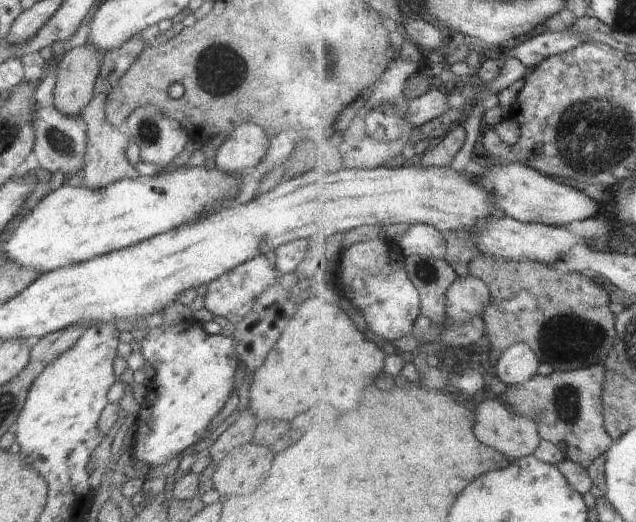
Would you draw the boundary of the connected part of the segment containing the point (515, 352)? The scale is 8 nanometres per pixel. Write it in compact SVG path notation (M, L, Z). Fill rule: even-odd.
M518 343L499 359L499 379L508 386L524 384L537 374L540 364L539 356L528 343Z

